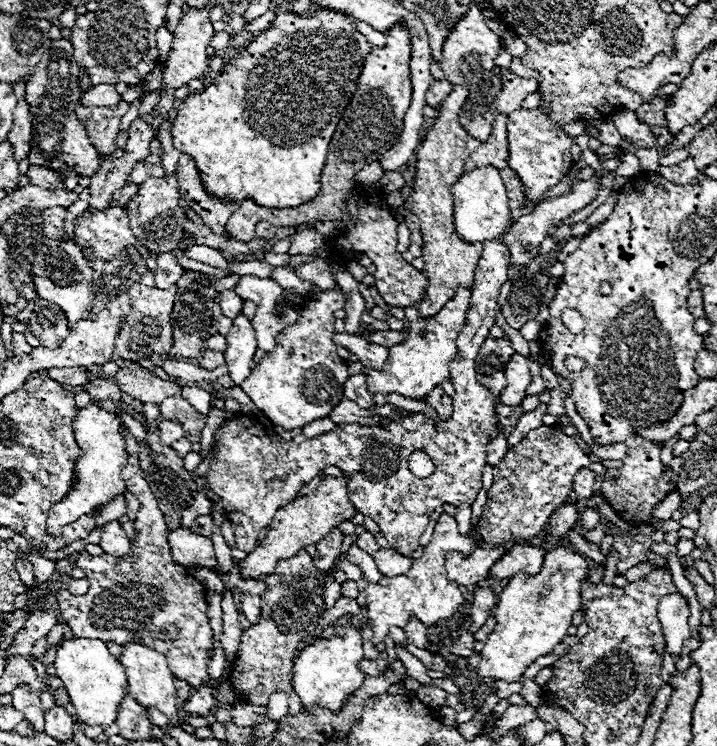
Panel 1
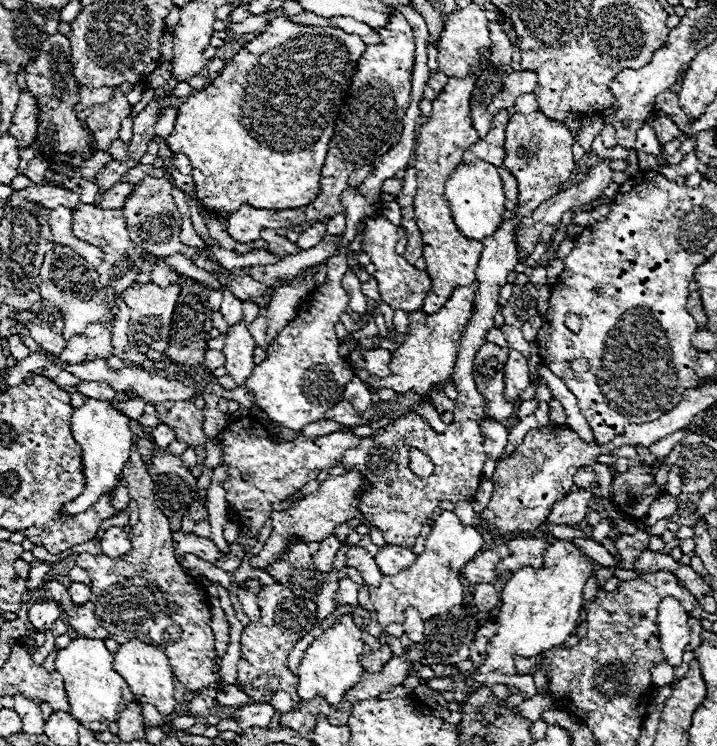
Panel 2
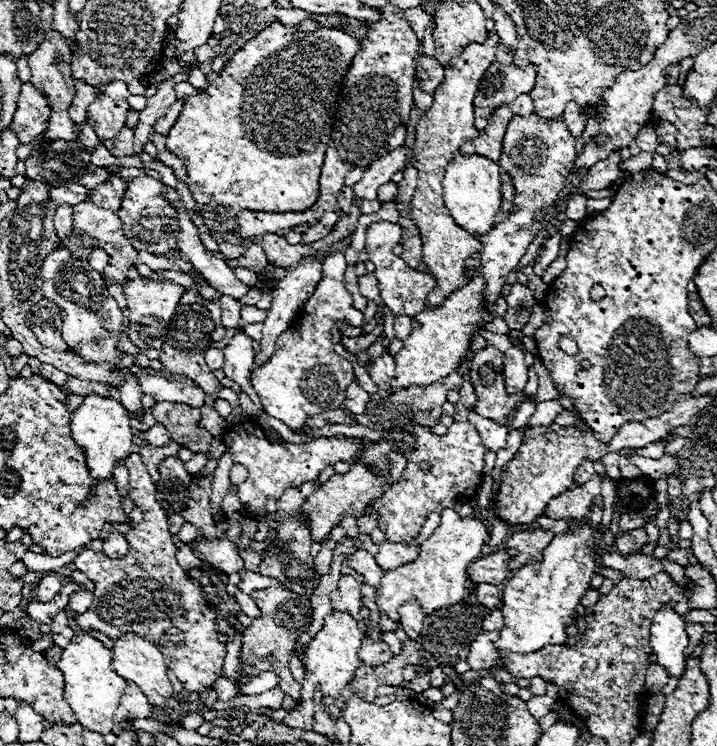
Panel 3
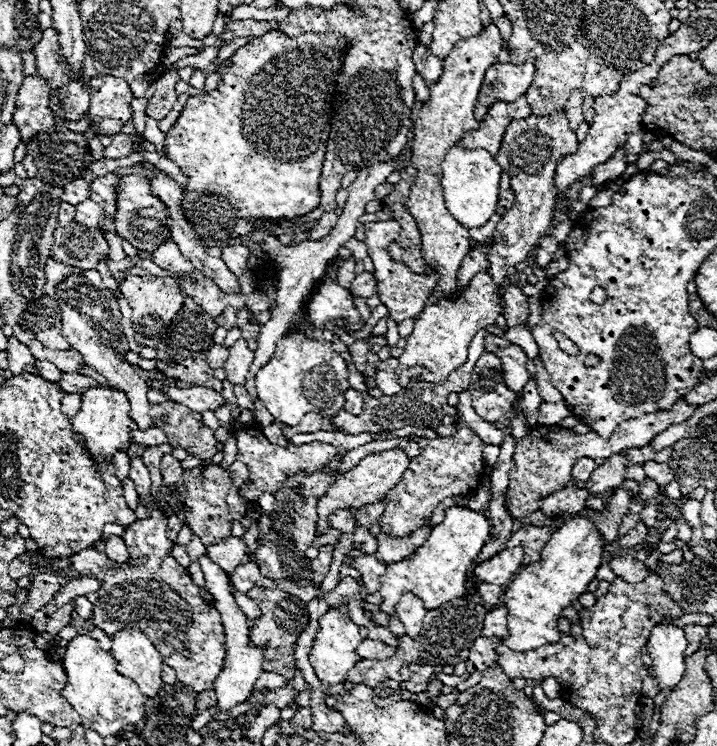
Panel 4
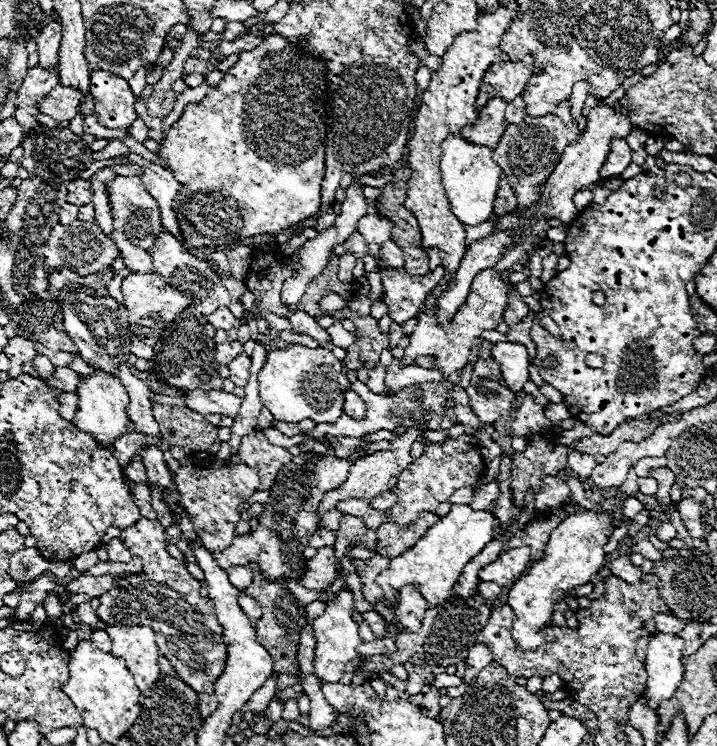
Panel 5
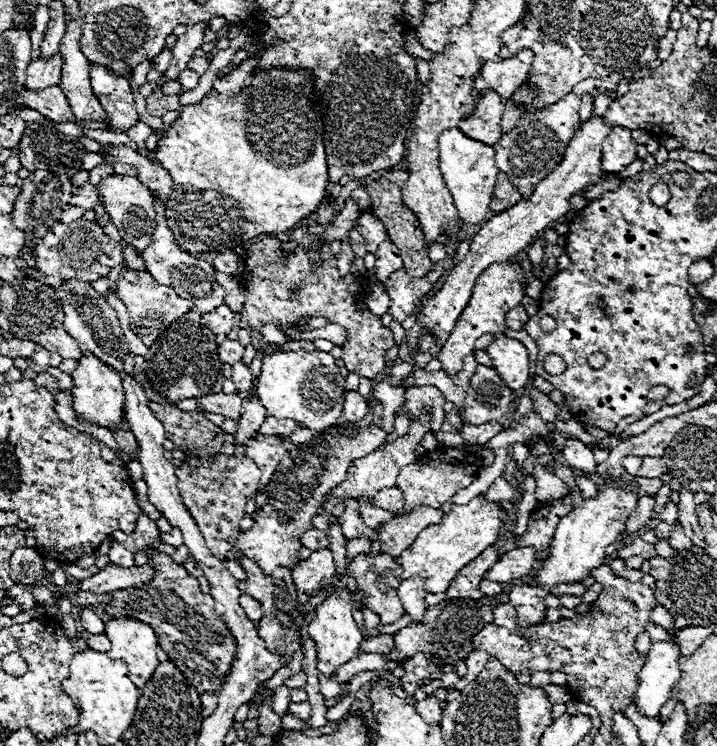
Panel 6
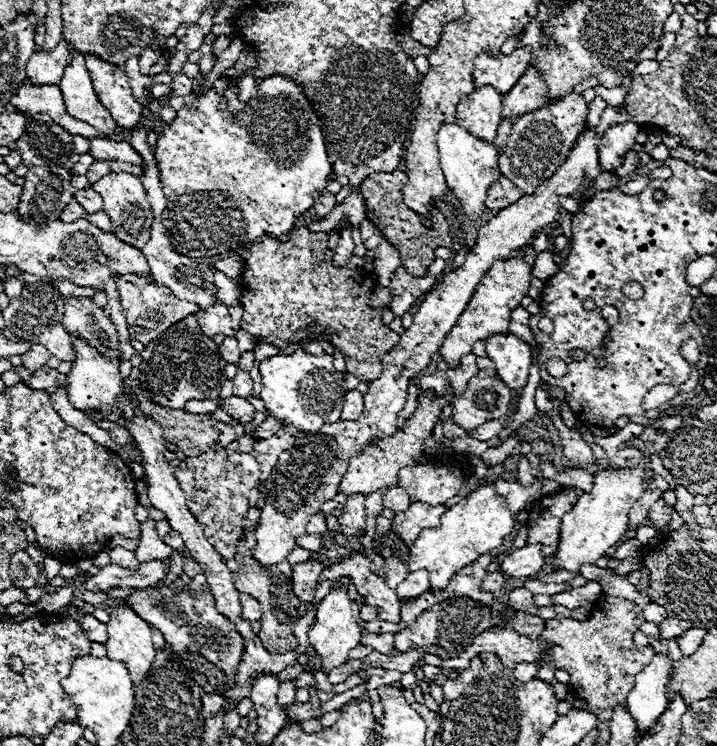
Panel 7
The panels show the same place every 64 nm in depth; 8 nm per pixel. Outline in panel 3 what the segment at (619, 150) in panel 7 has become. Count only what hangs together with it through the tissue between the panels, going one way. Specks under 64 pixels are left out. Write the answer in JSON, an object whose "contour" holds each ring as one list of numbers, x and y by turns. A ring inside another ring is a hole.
{"contour":[[614,152,606,160,600,160,600,164,594,164,588,170,588,174,584,176,584,180,578,188,578,194,584,196,586,190,604,190,604,188,608,188,620,176,618,162,620,162,620,156]]}

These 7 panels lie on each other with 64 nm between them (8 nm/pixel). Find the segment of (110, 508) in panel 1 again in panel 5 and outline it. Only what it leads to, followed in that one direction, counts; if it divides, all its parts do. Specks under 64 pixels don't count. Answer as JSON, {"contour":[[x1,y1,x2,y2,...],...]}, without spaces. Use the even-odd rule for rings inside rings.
{"contour":[[130,432,130,434,126,434,126,436,122,436,122,438,118,438,116,442,114,442,114,456,116,456,116,460,120,460,120,464,122,464,122,468,126,468,126,464,132,460,132,456,142,448,142,446,146,446,146,444,160,444,162,442,162,438,160,436,144,436,144,434,138,434,138,432]]}

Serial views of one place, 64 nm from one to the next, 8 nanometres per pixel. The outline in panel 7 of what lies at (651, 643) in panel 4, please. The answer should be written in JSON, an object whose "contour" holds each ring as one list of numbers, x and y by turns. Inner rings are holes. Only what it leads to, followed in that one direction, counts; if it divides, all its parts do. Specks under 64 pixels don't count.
{"contour":[[656,652,652,662,636,676,636,686,628,694,626,710,634,718,638,730,652,726,666,710,666,688,672,680,674,662,668,652]]}

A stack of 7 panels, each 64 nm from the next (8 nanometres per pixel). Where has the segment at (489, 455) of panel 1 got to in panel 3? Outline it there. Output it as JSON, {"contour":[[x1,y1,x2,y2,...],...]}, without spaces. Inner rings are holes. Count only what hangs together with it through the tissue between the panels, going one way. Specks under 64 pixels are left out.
{"contour":[[470,412,468,420,470,420,470,422,476,426,476,430,480,432,480,438,482,438,486,450,498,452,500,448,504,448,506,436,508,436,508,428,506,428,506,426,500,426,500,424,496,424,494,420,484,420,484,416,480,416,480,414,476,414,476,412]]}

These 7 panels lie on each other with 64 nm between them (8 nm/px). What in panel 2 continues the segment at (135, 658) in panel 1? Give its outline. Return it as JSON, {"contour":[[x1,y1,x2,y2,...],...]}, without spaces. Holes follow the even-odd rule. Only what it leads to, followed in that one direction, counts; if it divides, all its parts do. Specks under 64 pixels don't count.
{"contour":[[130,640,120,644,118,652,114,654,114,668,124,676,126,684,130,686,130,692,138,698,138,700,146,700,148,704,156,706,160,710,160,714,170,716,174,714,174,676,172,676,172,668,168,664,168,658,162,650,144,644,140,640]]}

